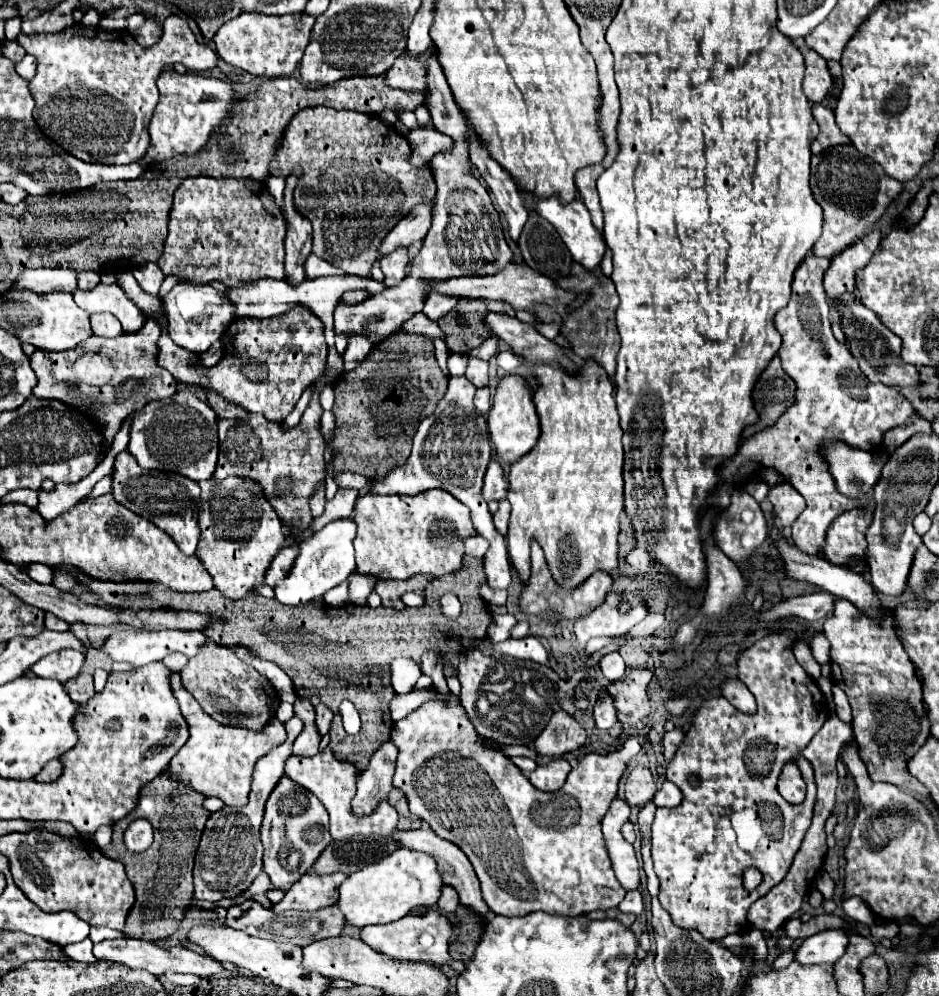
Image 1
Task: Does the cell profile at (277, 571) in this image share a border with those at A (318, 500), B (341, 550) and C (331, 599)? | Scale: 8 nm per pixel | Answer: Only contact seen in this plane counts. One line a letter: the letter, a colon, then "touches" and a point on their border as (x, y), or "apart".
A: apart
B: touches (291, 565)
C: apart

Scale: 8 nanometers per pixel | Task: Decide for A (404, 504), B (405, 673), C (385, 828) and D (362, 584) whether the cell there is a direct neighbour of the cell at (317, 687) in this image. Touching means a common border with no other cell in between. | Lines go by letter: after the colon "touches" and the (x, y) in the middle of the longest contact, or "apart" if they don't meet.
A: touches (461, 567)
B: touches (391, 665)
C: touches (343, 761)
D: touches (357, 605)

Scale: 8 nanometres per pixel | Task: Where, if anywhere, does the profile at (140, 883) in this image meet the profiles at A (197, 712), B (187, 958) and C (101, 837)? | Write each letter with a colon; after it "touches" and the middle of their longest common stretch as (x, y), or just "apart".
A: touches (184, 785)
B: touches (140, 939)
C: touches (111, 838)

